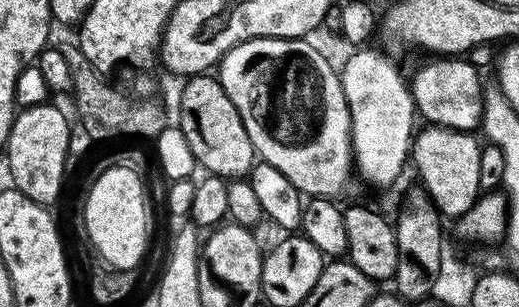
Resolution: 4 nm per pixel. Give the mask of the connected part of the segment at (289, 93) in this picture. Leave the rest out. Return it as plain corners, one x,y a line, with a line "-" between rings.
262,37
261,39
253,39
241,43
237,47
233,47
223,57
217,66
217,76
219,82
225,87
225,95
229,95
229,99
233,99
233,107
237,107
237,111
241,115
241,123
245,123
245,131
249,131
249,139
253,143
256,154
264,162
271,164
293,183
299,192
303,195
311,197
330,197
338,198
338,193
347,185
351,173
353,177
353,154
351,152
351,116
349,115
349,107
345,99
345,91
343,90
343,82
340,74
336,72
329,64
325,63
324,56
316,51
312,42
307,39
273,39
272,37

